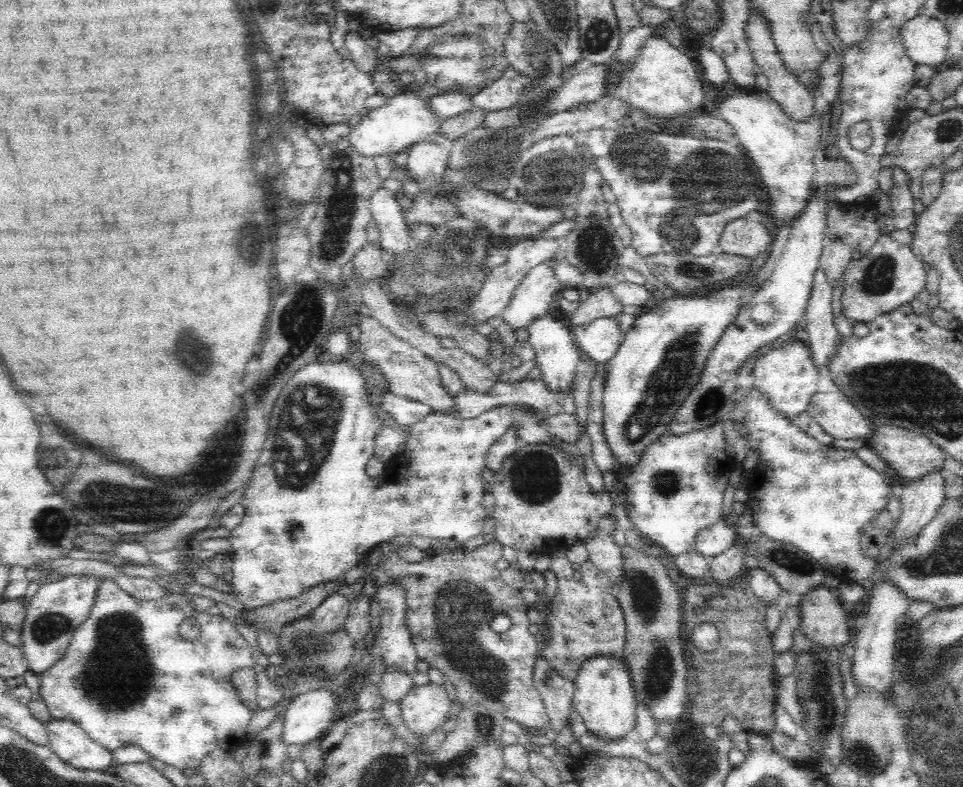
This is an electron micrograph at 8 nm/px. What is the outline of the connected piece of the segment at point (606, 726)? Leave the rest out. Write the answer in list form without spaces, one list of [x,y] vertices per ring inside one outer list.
[[[620,654],[615,656],[594,656],[582,664],[574,684],[573,708],[582,717],[587,732],[604,741],[625,738],[635,728],[637,701],[634,684],[627,664]]]

